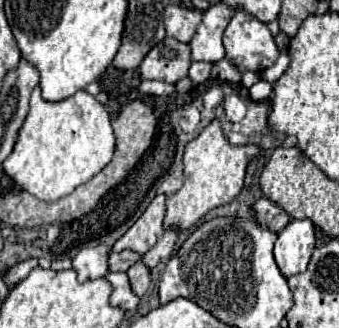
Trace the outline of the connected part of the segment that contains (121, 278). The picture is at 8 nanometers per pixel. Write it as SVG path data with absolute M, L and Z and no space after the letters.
M110 272L106 276L106 280L114 286L114 292L110 296L110 304L112 306L120 306L124 310L134 310L140 302L140 298L132 292L130 288L130 280L128 280L128 274L126 272Z

